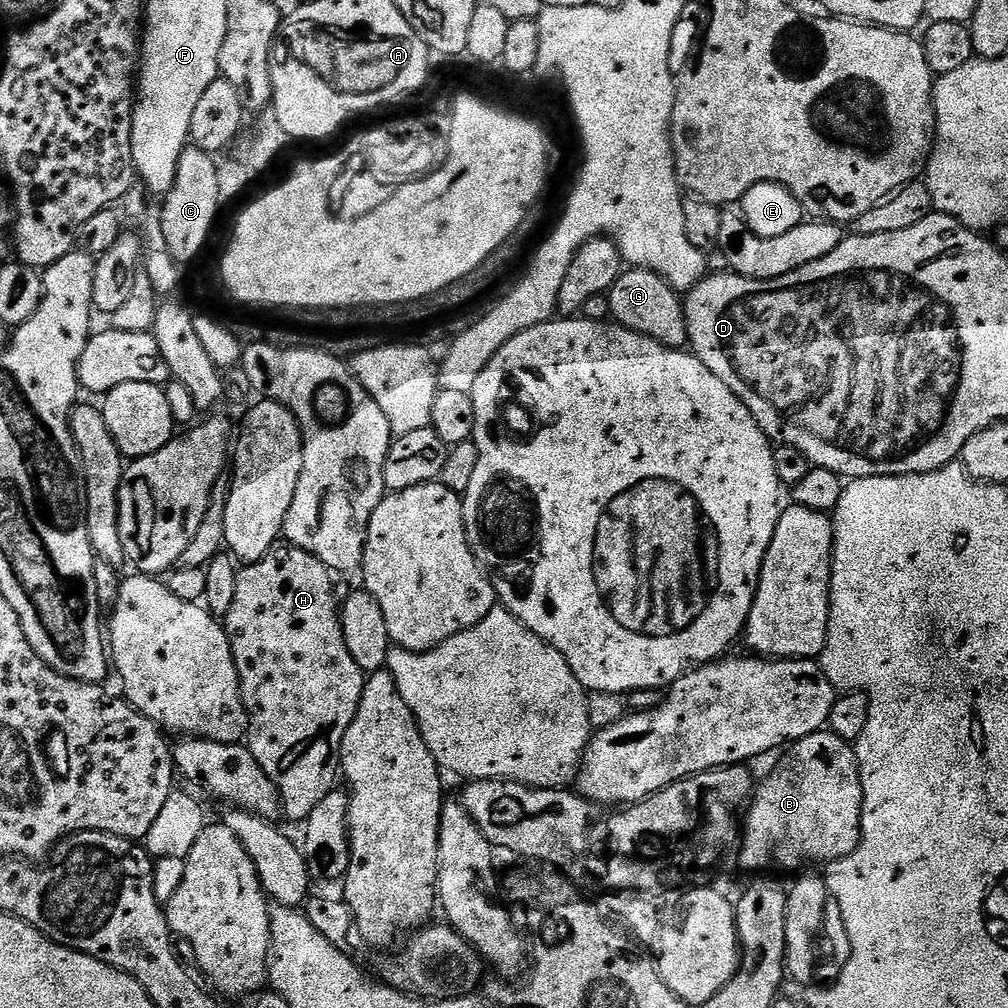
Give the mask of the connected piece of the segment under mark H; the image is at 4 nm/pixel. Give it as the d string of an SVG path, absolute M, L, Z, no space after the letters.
M287 542L271 548L270 551L262 557L257 564L249 564L241 567L238 572L238 590L234 593L234 602L230 605L228 615L223 617L222 623L224 631L228 633L230 650L234 658L234 666L238 670L238 682L240 683L240 693L244 709L248 711L248 734L246 737L246 746L254 754L258 766L274 782L274 786L280 791L280 807L283 815L289 816L292 820L303 822L308 819L310 810L326 798L337 787L336 776L341 775L340 770L340 747L342 738L346 738L346 730L350 730L350 722L354 722L354 714L358 714L358 706L362 702L362 690L366 673L360 669L358 662L354 662L350 650L346 650L346 638L342 630L340 621L340 608L338 607L338 596L332 589L333 573L328 571L328 567L318 558L314 558L306 550L295 548L293 544Z

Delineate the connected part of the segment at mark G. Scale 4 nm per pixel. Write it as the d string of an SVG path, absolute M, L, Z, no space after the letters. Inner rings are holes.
M629 267L621 271L620 277L616 279L614 286L608 289L606 295L612 311L611 319L620 327L657 340L667 348L684 350L689 347L681 293L668 285L657 272Z

